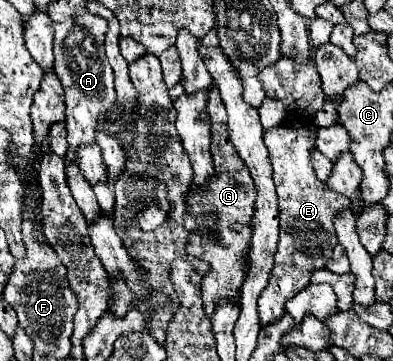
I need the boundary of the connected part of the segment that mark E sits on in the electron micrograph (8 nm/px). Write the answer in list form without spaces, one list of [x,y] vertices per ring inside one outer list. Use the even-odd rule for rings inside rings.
[[[301,124],[299,126],[280,125],[265,132],[265,146],[269,150],[269,158],[271,158],[271,166],[273,166],[273,180],[277,186],[277,196],[279,196],[279,244],[277,244],[277,252],[275,252],[275,266],[271,270],[271,278],[267,288],[261,292],[259,296],[259,318],[261,318],[261,326],[269,324],[269,320],[277,320],[277,316],[281,316],[281,312],[285,310],[285,302],[289,298],[293,298],[301,288],[305,288],[311,280],[311,274],[319,268],[325,268],[333,248],[337,246],[337,234],[333,232],[333,216],[337,214],[339,208],[349,208],[351,200],[347,196],[341,196],[337,192],[333,192],[326,182],[319,182],[315,172],[313,172],[313,164],[311,164],[311,154],[315,150],[315,134],[317,134],[317,126],[313,124]]]

